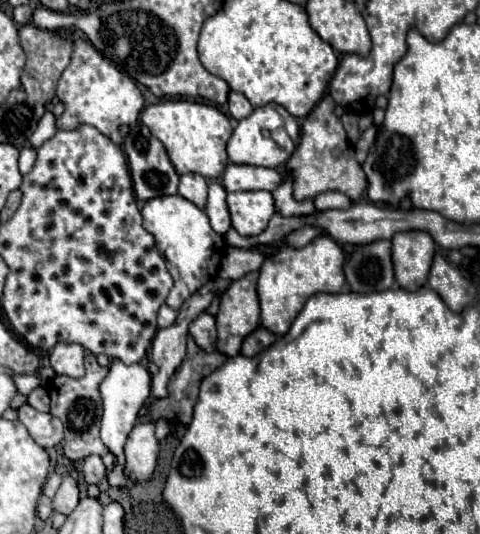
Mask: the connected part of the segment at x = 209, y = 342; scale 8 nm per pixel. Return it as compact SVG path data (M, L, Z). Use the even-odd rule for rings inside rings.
M203 312L197 320L193 320L191 326L189 326L189 334L195 338L195 342L201 350L205 350L205 352L215 350L217 326L215 326L215 318L211 314Z

